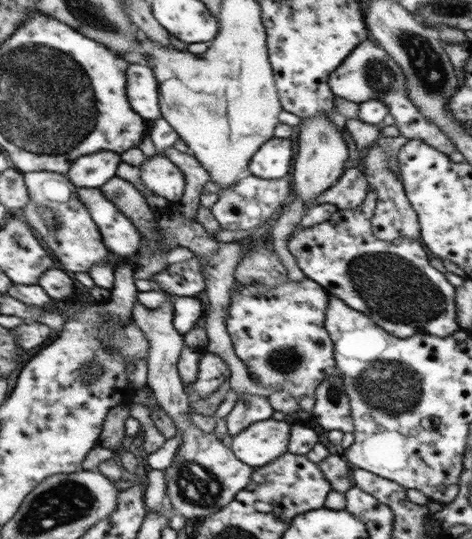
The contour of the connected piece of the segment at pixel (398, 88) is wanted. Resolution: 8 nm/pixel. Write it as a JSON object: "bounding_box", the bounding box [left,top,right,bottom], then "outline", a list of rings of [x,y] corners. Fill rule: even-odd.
{"bounding_box":[328,39,456,156],"outline":[[[369,39],[360,42],[352,50],[352,53],[333,70],[328,78],[328,83],[334,96],[345,98],[349,102],[361,104],[375,99],[384,102],[388,106],[391,116],[395,117],[394,125],[406,139],[422,140],[447,156],[456,150],[454,142],[448,138],[448,135],[424,114],[421,114],[410,101],[402,68],[389,56],[388,52],[377,47]]]}

